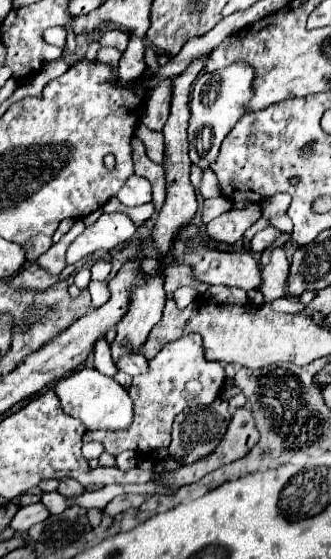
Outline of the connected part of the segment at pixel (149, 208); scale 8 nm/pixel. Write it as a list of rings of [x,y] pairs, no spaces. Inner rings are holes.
[[[145,203],[141,207],[129,207],[129,217],[137,223],[137,225],[143,225],[149,217],[153,217],[155,213],[155,205],[153,203]]]

